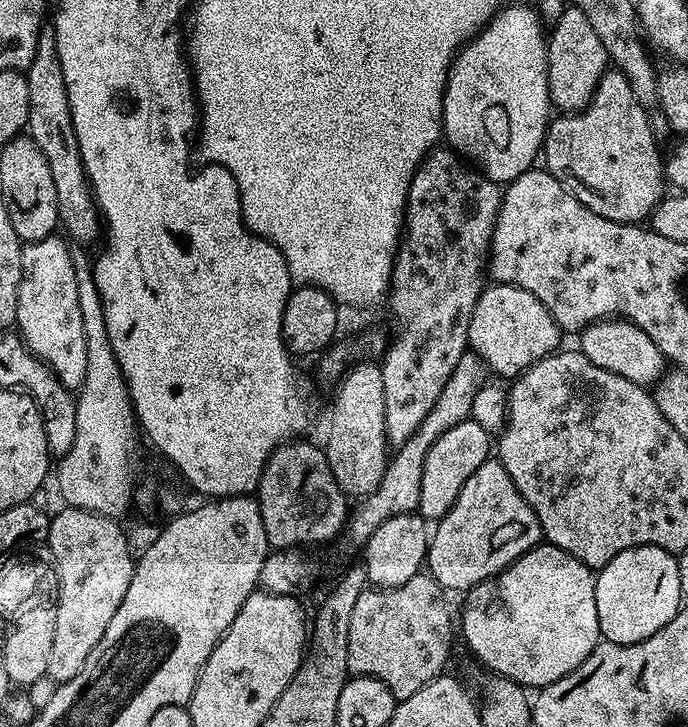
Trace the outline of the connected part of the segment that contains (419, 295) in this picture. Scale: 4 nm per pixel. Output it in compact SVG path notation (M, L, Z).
M437 146L424 157L424 160L416 169L416 174L408 191L408 206L404 216L404 231L400 246L396 251L396 265L392 267L392 283L386 297L386 304L392 307L396 315L396 337L391 337L386 351L382 356L380 369L382 370L382 390L386 397L386 438L393 449L401 448L407 440L426 422L426 414L434 410L434 402L438 402L438 396L442 394L442 388L446 382L450 382L450 374L454 374L454 366L458 366L458 358L462 358L464 352L469 351L468 327L470 318L474 314L474 306L478 302L480 293L486 287L486 261L492 247L492 231L496 225L496 219L500 213L500 201L502 199L501 185L495 184L490 177L477 170L471 163L465 162L457 153L447 146Z

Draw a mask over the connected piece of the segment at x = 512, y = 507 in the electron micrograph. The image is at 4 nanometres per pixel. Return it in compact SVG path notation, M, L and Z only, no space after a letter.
M490 458L466 478L466 486L458 494L454 506L435 525L428 545L427 571L435 578L441 589L452 592L467 593L468 589L478 586L484 580L490 580L498 573L509 568L512 563L525 556L532 548L541 543L540 523L534 510L526 502L522 494L518 494L518 486L506 474L506 466L502 466L499 458Z

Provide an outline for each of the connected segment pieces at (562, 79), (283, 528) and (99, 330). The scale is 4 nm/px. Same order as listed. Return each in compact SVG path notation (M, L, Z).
M571 6L565 8L559 20L551 25L548 36L548 81L553 105L564 114L587 108L609 64L606 46L594 34L586 14Z
M304 442L281 444L260 475L258 499L262 526L266 526L269 545L276 550L335 541L348 521L349 497L338 486L323 447L300 443Z
M69 247L69 252L70 262L74 262L74 274L78 278L78 306L82 309L86 330L86 370L76 396L78 430L74 430L74 446L66 455L59 457L60 469L57 472L55 469L54 480L56 476L60 496L67 507L120 518L133 503L134 473L128 460L136 456L138 421L132 398L128 395L128 386L114 358L114 350L108 344L102 298L94 282L92 260L80 248L83 247Z

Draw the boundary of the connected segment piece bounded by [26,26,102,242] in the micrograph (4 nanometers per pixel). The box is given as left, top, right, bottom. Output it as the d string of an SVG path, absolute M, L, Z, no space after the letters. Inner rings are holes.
M51 26L41 28L38 34L38 50L26 69L30 86L30 118L27 135L42 150L46 162L50 162L50 175L54 177L54 194L58 194L60 224L69 232L73 241L92 240L102 232L102 217L92 197L92 187L82 166L82 150L78 150L78 134L74 134L74 118L70 114L70 102L66 94L66 78L62 78L62 58L58 58L56 30Z

